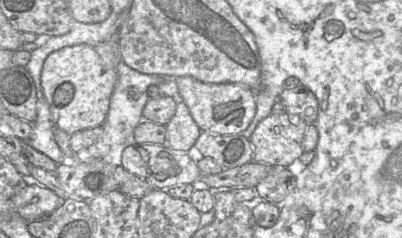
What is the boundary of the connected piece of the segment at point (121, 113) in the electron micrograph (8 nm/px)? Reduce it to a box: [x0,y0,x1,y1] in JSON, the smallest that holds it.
[77,60,170,162]

